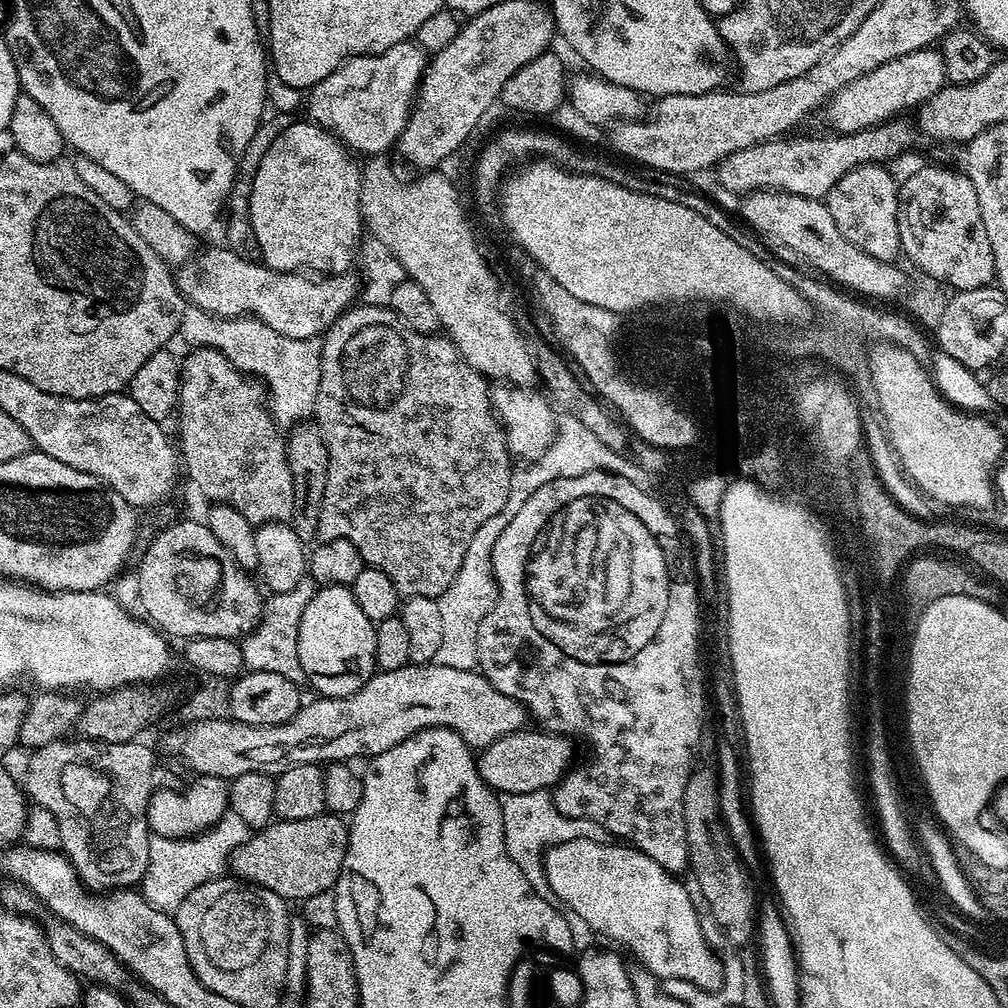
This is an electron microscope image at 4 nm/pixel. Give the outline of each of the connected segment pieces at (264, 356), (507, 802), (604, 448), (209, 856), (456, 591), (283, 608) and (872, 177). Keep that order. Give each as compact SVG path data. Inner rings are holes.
M195 306L185 311L182 332L183 335L188 335L189 345L217 348L222 354L226 354L241 372L246 372L263 383L268 410L272 413L272 421L277 428L291 430L313 415L322 374L322 344L319 339L286 338L278 334L278 330L270 330L270 326L266 326L254 316L214 316L211 312L203 312Z
M548 790L527 792L526 794L505 792L500 796L500 809L502 810L504 841L510 858L514 858L518 870L522 870L522 874L526 874L526 882L530 882L532 889L539 896L545 898L552 896L544 869L543 855L545 851L562 842L571 840L603 841L606 836L604 828L594 822L562 815L554 806L552 792Z
M565 415L559 421L558 431L552 445L539 456L538 459L531 461L524 472L524 477L519 477L518 484L524 487L524 490L541 488L546 482L555 482L565 476L574 478L582 474L599 472L601 470L612 472L616 476L626 478L631 484L640 484L642 480L642 471L639 464L633 462L627 455L619 456L617 449L611 444L605 444L604 441L587 429L586 426L572 416Z
M228 809L213 827L191 837L189 842L155 833L149 835L149 861L146 874L140 883L140 891L155 909L169 914L175 913L191 890L217 879L223 873L223 868L225 871L233 850L248 840L249 835L248 824L231 809Z
M504 508L490 522L482 522L474 538L470 538L470 547L466 550L466 558L462 558L462 566L454 578L454 582L438 598L438 610L442 614L442 646L438 646L438 654L433 663L448 666L450 669L473 671L477 667L478 658L478 626L482 626L482 618L490 614L496 601L496 575L492 569L494 546L502 538L506 526L510 526L513 509Z
M305 578L294 586L293 590L273 593L265 601L264 615L259 624L241 641L244 668L251 672L279 674L290 681L297 677L305 681L300 659L298 658L298 626L301 625L302 613L306 610L310 598L318 585L313 578Z
M859 164L850 170L828 191L826 203L830 218L838 222L842 238L854 242L858 250L870 254L870 258L895 261L901 255L900 246L900 194L898 180L887 172L884 164Z

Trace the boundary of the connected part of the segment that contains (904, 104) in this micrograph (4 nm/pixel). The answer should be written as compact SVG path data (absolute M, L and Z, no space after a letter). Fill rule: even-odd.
M935 47L919 48L910 54L902 54L902 58L894 58L878 66L878 70L870 70L870 74L862 78L854 78L854 82L842 86L842 90L830 97L826 109L837 133L857 132L899 117L907 108L919 108L945 86L946 66L943 56Z

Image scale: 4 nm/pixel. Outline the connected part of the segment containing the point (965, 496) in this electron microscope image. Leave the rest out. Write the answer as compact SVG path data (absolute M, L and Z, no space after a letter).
M877 343L867 353L868 368L872 371L871 391L880 403L886 425L887 439L896 454L905 475L924 494L949 503L956 510L988 508L994 504L994 473L1002 458L1006 439L991 419L957 408L941 395L933 383L929 369L904 348L891 343Z

